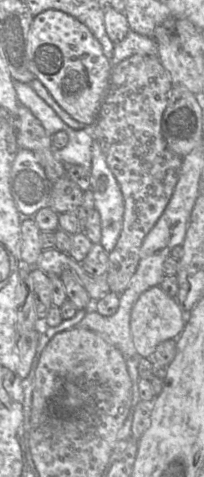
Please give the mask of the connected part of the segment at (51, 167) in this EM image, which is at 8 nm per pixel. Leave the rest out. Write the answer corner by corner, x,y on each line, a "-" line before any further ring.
21,104
18,109
17,143
19,149
34,152
51,183
67,175
64,163
54,156
52,136
46,132
31,110

